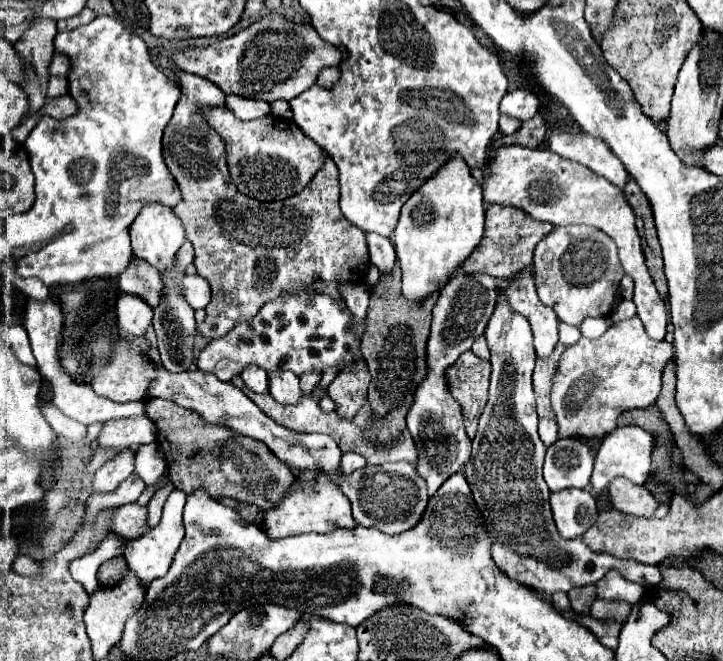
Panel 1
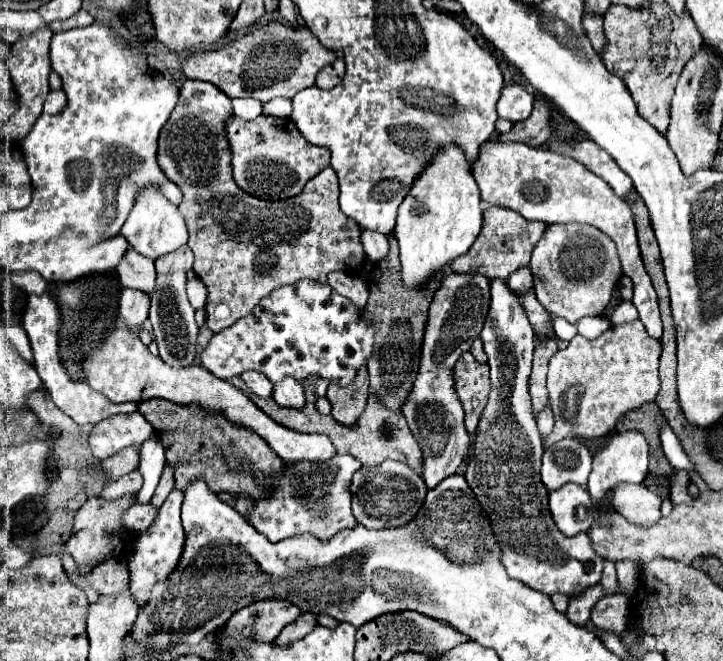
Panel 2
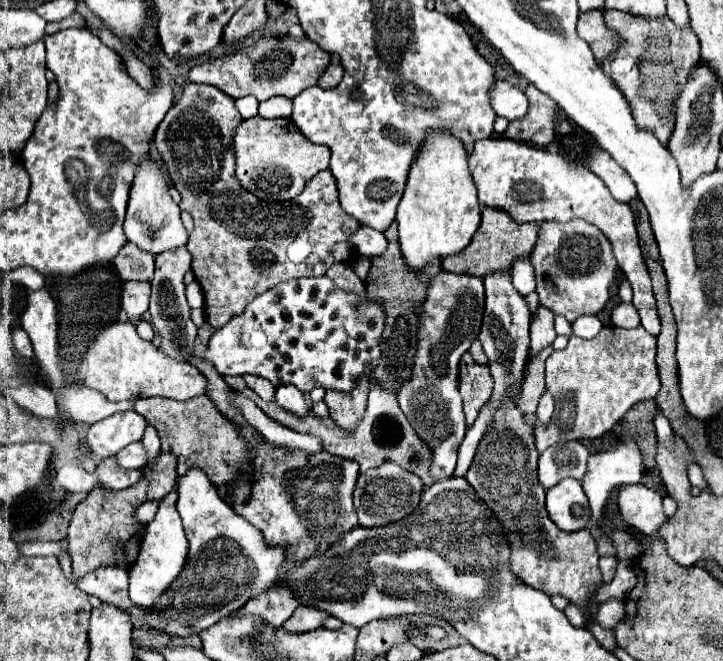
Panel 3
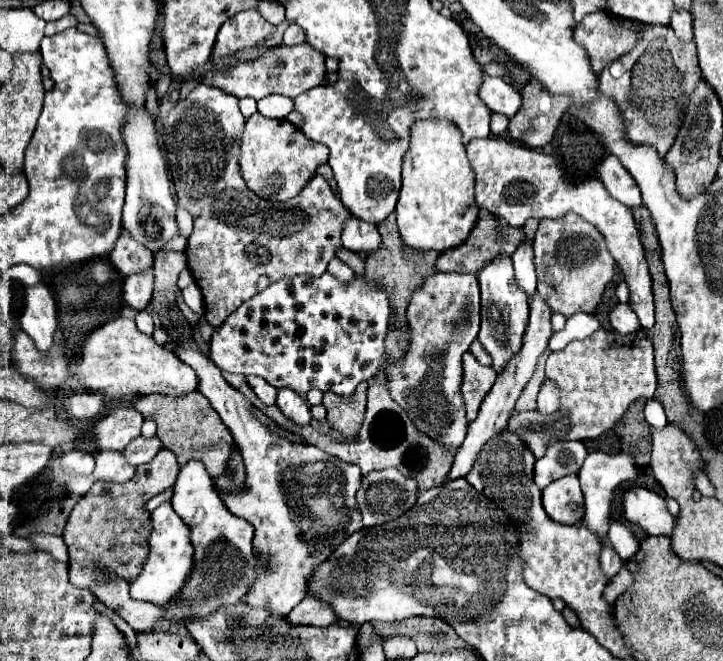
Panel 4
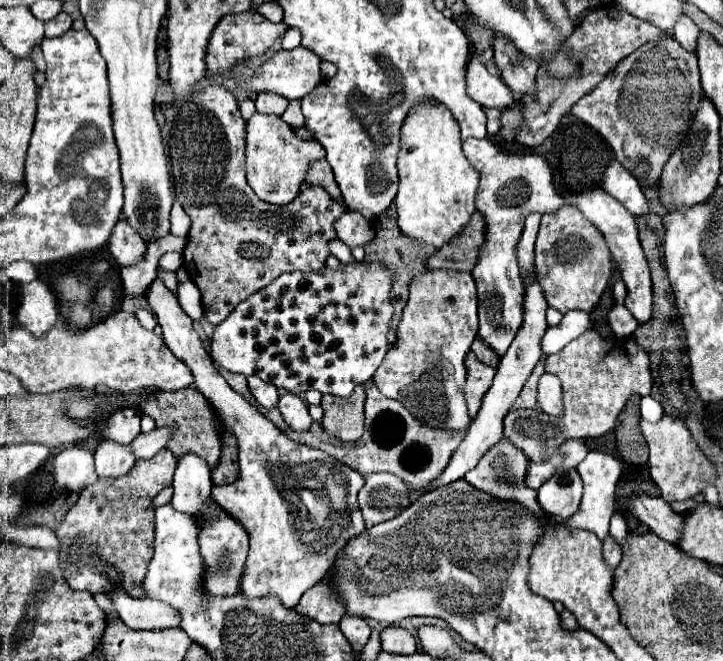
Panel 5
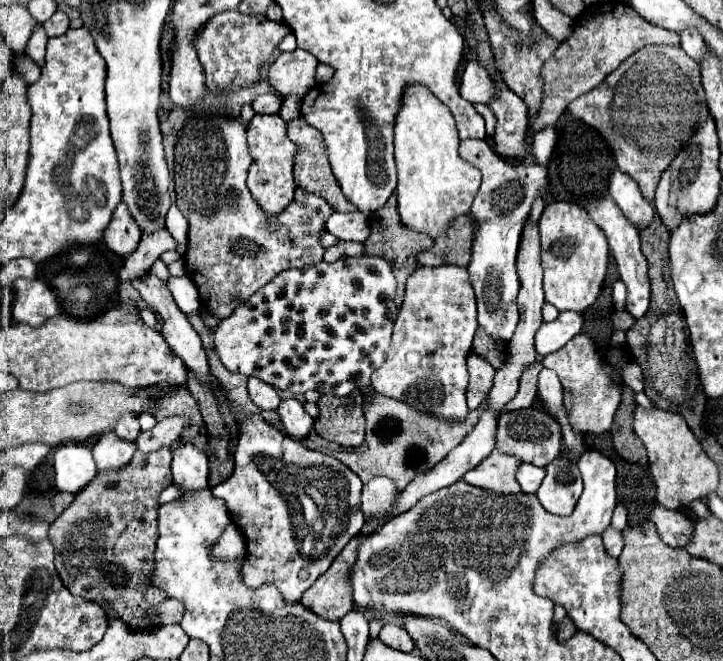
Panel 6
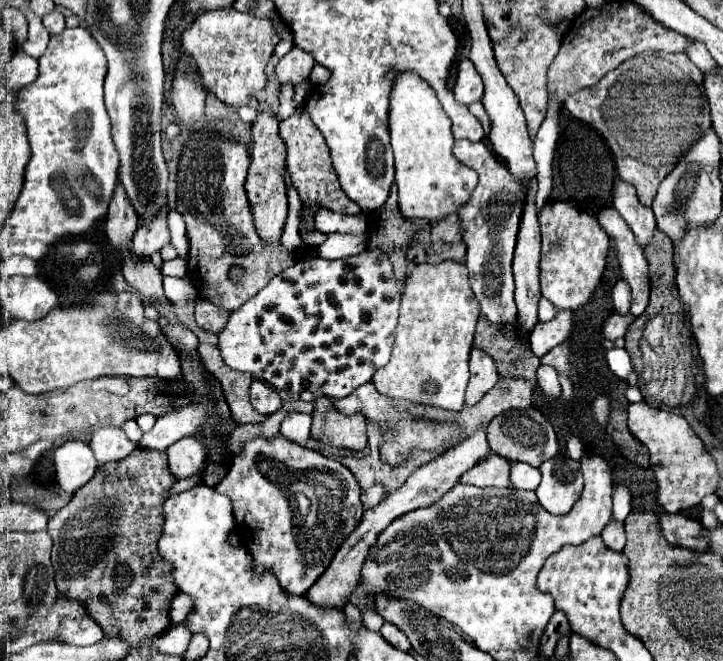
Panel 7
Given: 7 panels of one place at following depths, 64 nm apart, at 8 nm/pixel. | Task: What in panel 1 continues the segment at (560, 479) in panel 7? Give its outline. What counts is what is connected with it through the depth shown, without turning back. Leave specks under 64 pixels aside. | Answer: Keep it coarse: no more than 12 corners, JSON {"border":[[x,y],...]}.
{"border":[[588,490],[550,494],[556,528],[566,540],[582,536],[598,518]]}

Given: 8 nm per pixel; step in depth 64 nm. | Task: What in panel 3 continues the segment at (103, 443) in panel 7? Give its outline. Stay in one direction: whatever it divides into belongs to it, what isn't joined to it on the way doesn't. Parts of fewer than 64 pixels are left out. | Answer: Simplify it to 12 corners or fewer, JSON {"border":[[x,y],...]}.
{"border":[[114,458],[98,464],[94,476],[118,492],[140,480],[140,470],[122,470]]}

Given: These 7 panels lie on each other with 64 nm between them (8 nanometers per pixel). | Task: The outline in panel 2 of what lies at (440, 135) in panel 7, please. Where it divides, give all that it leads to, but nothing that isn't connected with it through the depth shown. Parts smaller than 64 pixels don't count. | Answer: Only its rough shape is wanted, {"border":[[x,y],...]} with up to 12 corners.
{"border":[[438,152],[398,210],[402,280],[420,290],[482,230],[464,152]]}

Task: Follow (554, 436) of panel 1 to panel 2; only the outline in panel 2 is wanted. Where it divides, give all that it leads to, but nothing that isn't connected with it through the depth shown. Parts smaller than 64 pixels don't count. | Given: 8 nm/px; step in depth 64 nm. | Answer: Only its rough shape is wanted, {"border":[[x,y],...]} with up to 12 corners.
{"border":[[550,406],[536,416],[538,430],[548,436],[554,428]]}

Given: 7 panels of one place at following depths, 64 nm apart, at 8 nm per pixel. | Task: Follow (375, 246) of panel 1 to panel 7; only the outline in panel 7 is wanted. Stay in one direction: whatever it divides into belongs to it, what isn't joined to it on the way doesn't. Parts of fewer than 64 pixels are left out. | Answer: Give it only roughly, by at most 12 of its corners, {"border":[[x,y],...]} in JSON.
{"border":[[332,212],[314,214],[318,232],[366,234],[364,214]]}

